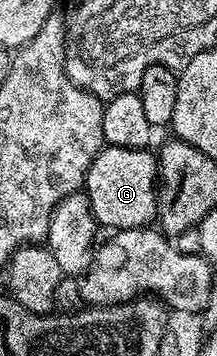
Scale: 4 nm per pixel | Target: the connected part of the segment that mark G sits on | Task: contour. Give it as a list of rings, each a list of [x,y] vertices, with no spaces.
[[[105,146],[94,157],[84,179],[83,190],[86,192],[90,209],[101,228],[110,228],[113,232],[130,230],[135,227],[147,228],[158,215],[158,159],[148,149],[126,149],[125,147]]]

